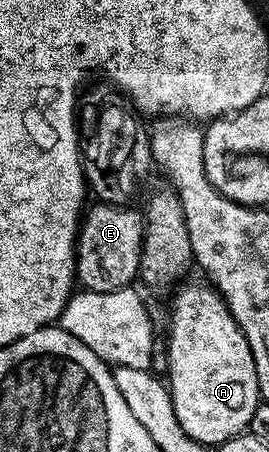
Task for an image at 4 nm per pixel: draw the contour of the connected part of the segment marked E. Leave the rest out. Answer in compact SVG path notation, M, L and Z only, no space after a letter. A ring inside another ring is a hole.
M93 202L83 212L76 240L76 277L85 292L110 293L129 286L140 274L140 254L144 244L144 212L135 206L115 207Z

